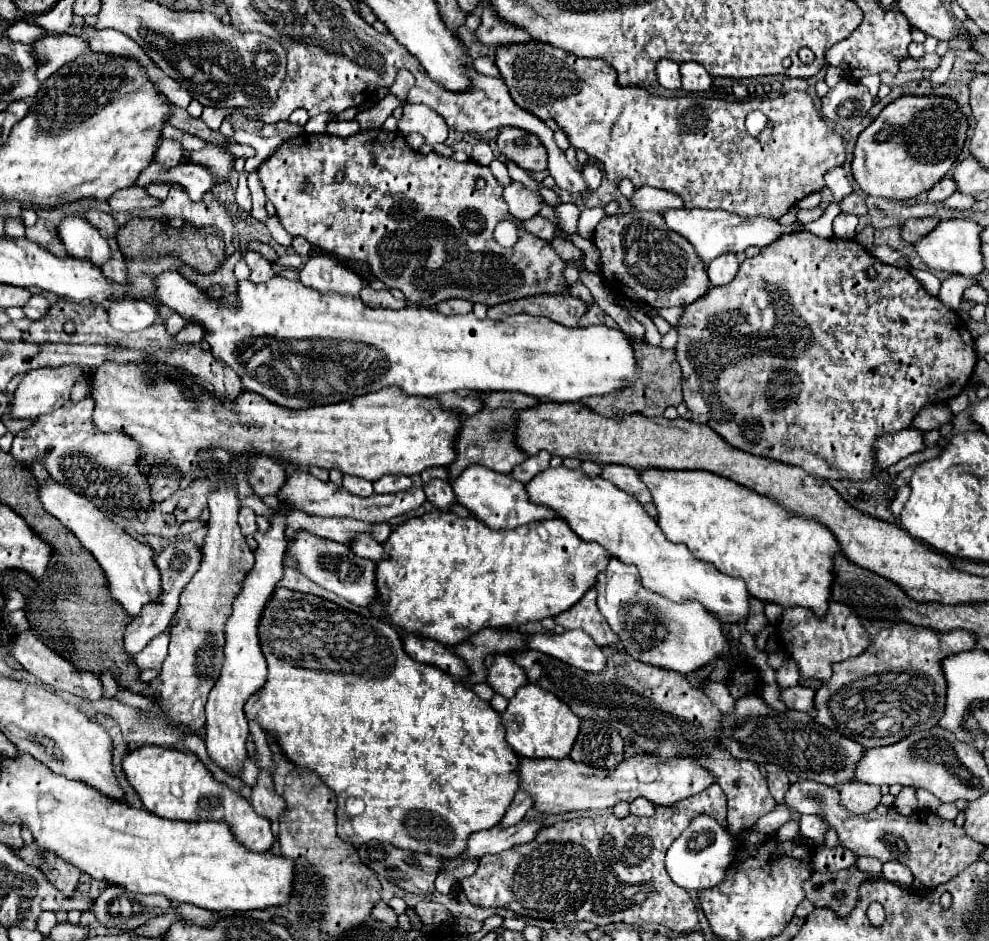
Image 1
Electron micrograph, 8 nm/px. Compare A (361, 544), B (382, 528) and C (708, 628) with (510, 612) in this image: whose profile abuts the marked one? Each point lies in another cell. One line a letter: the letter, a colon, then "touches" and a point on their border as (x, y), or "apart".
A: touches (384, 552)
B: touches (388, 536)
C: touches (602, 572)

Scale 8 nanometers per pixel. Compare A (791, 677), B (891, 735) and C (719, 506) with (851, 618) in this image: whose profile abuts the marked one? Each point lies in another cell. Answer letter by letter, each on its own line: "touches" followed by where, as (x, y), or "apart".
A: touches (795, 664)
B: touches (852, 656)
C: touches (810, 610)

